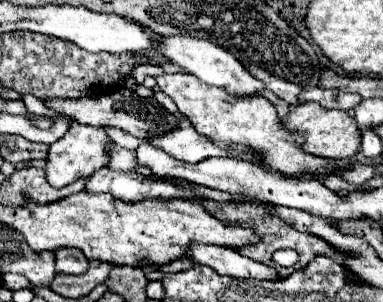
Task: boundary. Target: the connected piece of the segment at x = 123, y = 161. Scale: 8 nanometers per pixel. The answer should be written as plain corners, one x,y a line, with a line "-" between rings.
112,144
112,156
110,156
108,168
112,168
112,170
124,170
124,172
136,170
140,174
152,176
152,172
144,172
144,168
136,168
136,154
134,152
124,150
124,148
118,148
116,144

